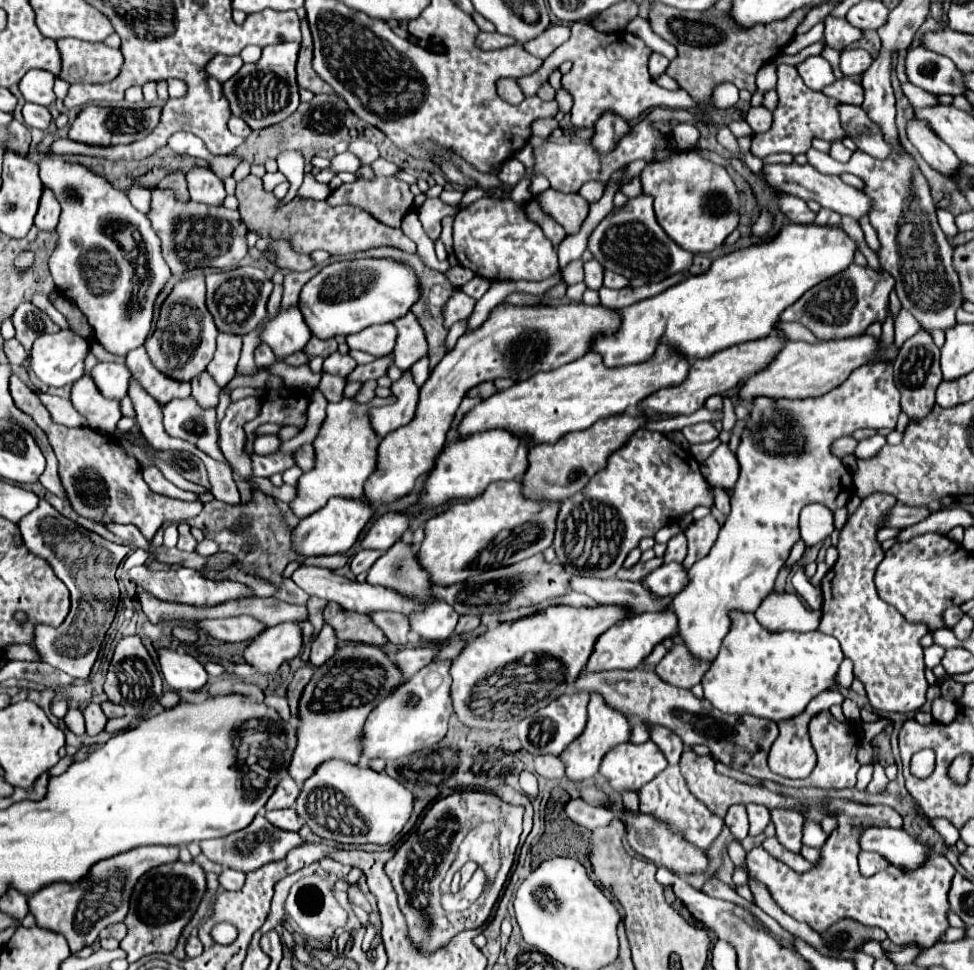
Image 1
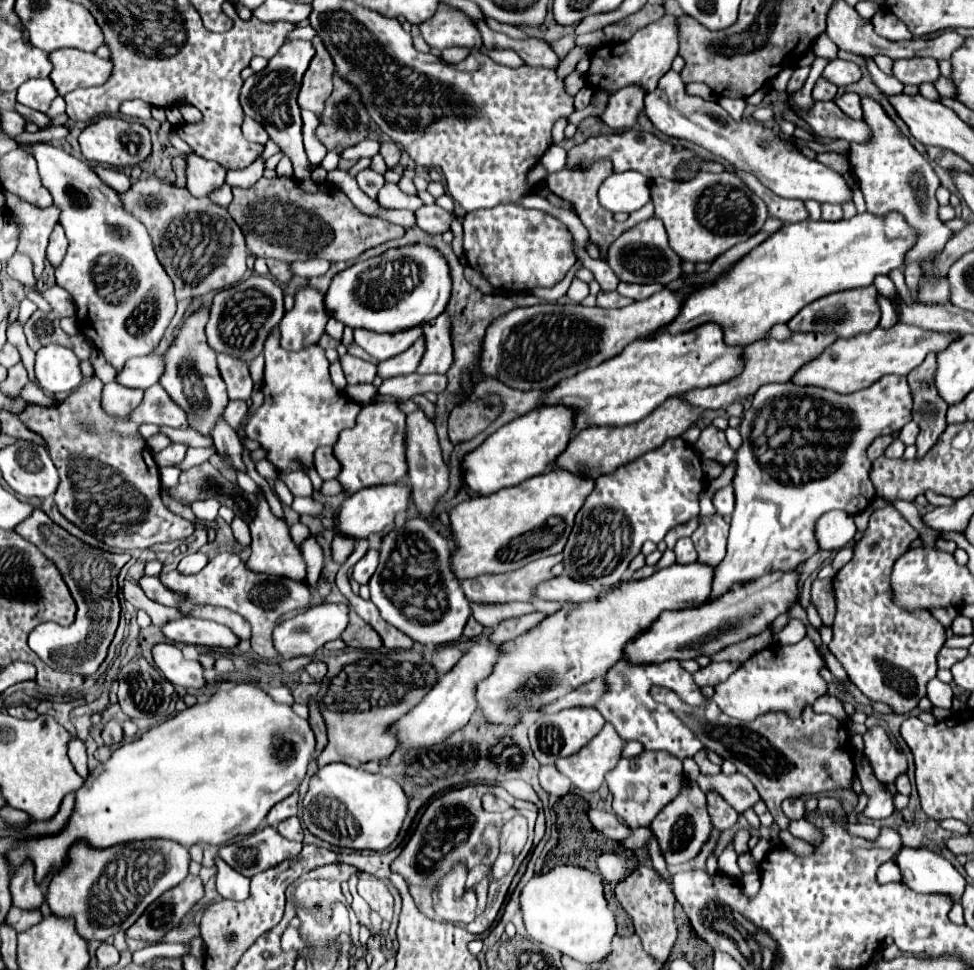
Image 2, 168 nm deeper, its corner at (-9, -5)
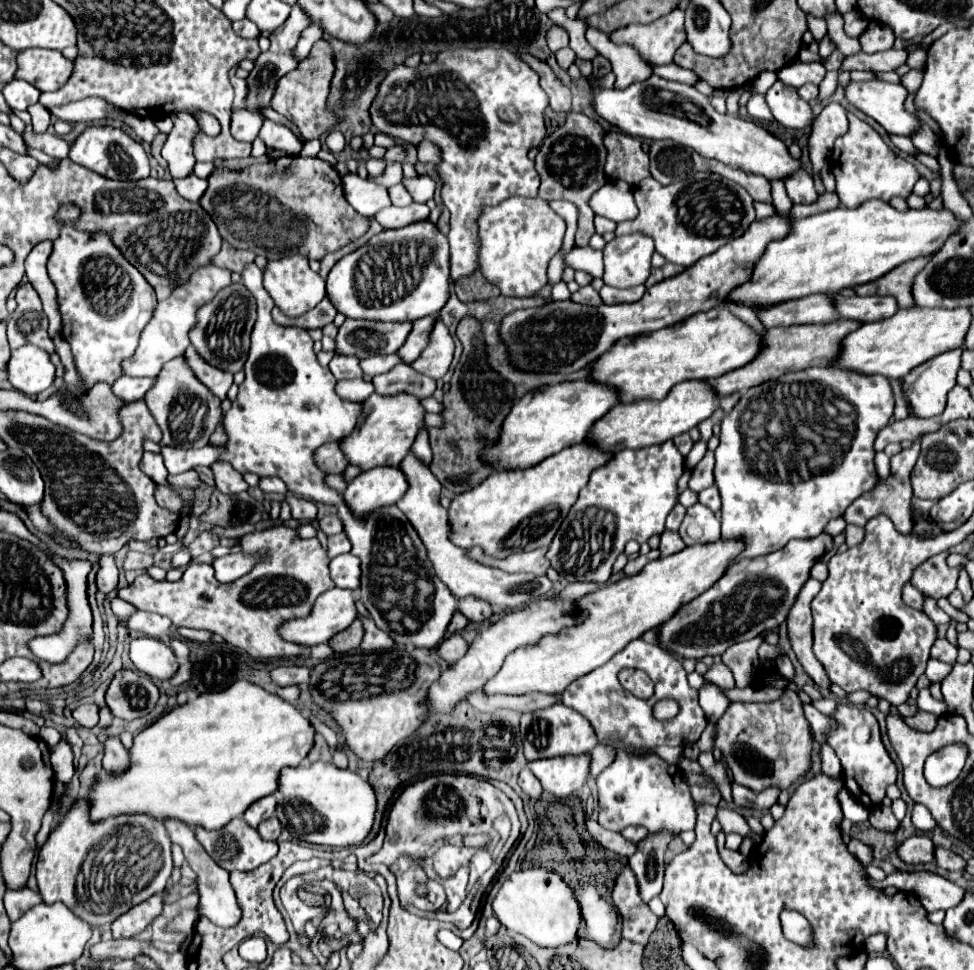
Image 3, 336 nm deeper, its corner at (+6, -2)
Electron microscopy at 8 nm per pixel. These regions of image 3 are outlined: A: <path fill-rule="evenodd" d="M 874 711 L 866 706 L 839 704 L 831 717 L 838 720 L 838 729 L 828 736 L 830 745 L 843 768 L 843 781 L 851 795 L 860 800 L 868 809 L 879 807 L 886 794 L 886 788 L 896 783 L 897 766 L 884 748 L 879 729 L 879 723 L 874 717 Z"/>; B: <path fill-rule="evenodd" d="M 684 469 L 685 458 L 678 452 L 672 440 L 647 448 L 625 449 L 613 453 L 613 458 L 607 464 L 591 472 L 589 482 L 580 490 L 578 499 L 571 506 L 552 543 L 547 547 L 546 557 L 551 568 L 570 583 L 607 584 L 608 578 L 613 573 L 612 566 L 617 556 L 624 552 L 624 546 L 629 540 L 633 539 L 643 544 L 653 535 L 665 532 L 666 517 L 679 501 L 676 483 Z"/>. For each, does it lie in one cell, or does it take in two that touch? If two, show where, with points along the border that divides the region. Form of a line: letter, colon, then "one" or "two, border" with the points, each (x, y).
A: one
B: one

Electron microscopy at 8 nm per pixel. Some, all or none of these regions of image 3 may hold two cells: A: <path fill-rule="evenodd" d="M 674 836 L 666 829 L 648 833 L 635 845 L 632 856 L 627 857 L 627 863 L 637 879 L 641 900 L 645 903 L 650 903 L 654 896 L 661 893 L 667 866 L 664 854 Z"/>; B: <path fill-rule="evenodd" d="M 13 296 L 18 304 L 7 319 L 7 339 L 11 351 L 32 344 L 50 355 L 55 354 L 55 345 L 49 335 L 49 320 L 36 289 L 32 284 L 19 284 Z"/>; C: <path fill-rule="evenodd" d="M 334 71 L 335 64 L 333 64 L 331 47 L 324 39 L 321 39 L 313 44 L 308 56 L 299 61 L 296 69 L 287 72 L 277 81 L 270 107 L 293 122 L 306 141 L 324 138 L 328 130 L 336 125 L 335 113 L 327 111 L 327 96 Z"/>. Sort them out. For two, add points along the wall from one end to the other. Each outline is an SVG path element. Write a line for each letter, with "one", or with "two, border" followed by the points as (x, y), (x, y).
A: one
B: one
C: one

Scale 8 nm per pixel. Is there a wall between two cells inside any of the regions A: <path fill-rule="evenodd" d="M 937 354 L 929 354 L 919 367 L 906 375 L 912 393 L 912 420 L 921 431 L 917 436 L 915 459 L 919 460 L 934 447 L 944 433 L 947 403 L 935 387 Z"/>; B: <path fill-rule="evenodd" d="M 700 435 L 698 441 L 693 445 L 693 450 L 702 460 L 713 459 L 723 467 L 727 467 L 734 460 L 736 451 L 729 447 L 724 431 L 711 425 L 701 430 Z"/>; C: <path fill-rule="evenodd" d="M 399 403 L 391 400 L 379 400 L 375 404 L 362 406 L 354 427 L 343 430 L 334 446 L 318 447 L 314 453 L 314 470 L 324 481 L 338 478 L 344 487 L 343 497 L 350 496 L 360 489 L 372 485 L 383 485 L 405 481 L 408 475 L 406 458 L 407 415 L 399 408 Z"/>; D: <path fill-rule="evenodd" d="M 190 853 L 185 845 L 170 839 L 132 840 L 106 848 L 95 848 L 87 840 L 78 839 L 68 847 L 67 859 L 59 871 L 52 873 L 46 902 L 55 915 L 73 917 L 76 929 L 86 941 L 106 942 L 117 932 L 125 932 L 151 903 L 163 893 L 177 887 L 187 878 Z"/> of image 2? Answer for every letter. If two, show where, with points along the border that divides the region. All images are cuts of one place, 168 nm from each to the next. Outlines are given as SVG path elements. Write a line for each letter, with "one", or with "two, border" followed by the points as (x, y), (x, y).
A: one
B: one
C: two, border (332, 446), (334, 457), (341, 468), (337, 475), (338, 477)
D: one

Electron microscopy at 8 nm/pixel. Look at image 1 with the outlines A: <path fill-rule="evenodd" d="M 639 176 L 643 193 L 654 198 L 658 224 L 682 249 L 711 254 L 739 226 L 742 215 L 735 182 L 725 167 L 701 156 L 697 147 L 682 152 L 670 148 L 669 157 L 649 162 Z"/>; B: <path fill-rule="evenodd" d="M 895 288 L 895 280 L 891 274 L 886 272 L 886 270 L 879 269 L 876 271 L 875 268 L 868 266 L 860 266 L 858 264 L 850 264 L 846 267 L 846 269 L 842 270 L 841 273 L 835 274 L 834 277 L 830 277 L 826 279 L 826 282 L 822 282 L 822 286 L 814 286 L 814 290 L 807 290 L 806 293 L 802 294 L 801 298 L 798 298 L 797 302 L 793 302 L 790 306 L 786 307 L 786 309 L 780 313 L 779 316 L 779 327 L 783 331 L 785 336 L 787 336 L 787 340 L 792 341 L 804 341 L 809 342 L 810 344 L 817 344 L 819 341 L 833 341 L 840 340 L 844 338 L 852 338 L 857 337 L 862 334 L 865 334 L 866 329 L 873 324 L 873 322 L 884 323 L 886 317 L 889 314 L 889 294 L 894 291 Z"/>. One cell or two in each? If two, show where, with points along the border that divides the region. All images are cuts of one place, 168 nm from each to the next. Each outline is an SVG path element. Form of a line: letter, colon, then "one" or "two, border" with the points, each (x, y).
A: one
B: two, border (780, 322), (794, 321), (802, 323), (819, 340)

